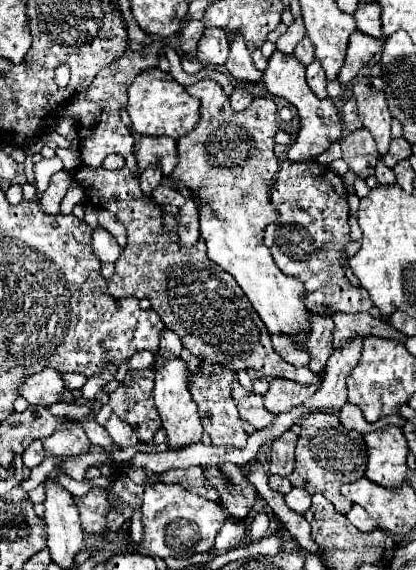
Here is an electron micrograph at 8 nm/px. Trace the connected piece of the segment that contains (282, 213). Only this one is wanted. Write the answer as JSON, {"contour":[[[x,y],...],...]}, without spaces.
{"contour":[[[284,160],[272,186],[270,202],[276,208],[278,218],[266,228],[264,242],[270,248],[276,266],[284,274],[304,282],[306,308],[320,316],[332,316],[334,312],[370,312],[380,316],[380,312],[374,310],[368,292],[352,286],[340,266],[340,252],[350,242],[350,210],[342,178],[322,168],[318,162]]]}

